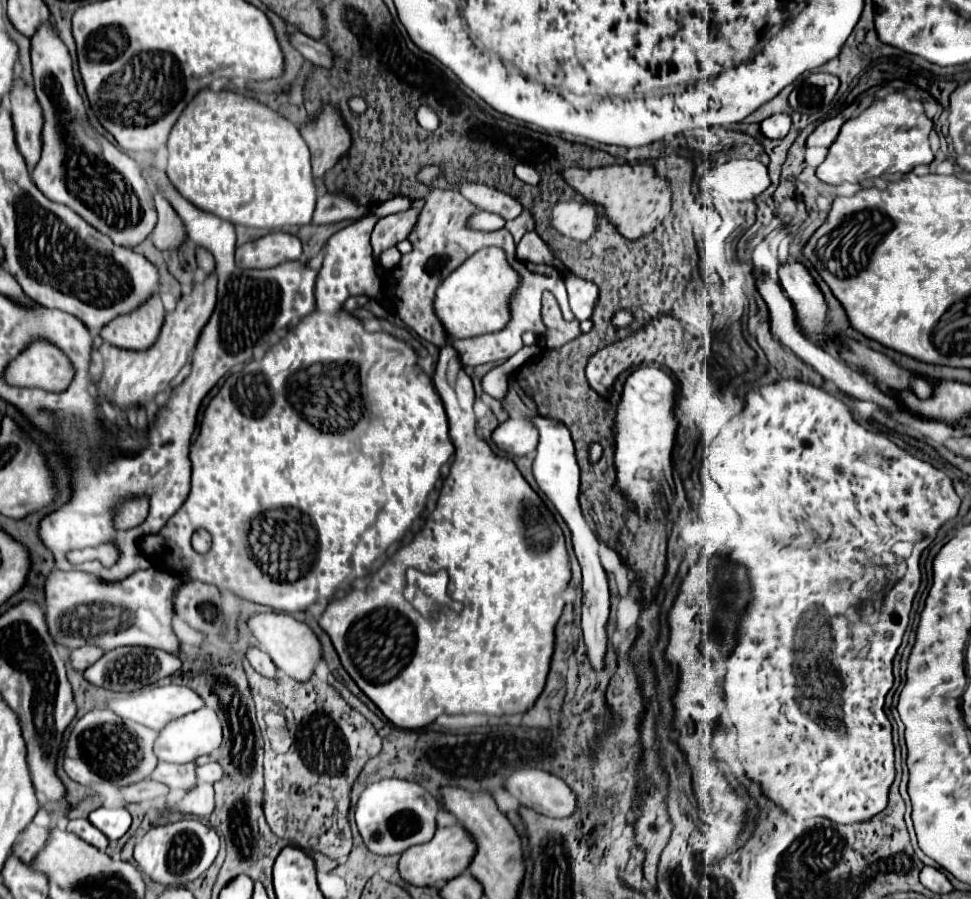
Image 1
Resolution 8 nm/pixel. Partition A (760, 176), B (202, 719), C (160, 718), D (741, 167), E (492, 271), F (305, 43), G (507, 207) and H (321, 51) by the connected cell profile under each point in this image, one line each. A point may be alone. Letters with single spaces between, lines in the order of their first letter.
A D
B
C
E
F H
G

